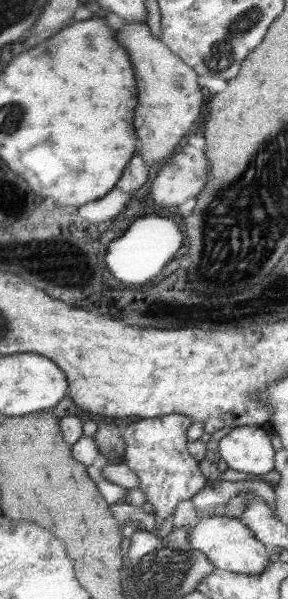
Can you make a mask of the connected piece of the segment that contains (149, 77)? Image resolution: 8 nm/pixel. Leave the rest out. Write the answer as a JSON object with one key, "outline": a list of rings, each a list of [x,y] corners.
{"outline":[[[125,21],[121,28],[119,40],[133,54],[135,70],[139,74],[141,104],[137,108],[136,131],[140,144],[137,153],[148,166],[162,165],[184,143],[185,134],[201,116],[203,103],[208,102],[209,96],[204,84],[197,84],[197,78],[201,78],[198,71],[175,54],[161,38],[157,38],[148,23]]]}

